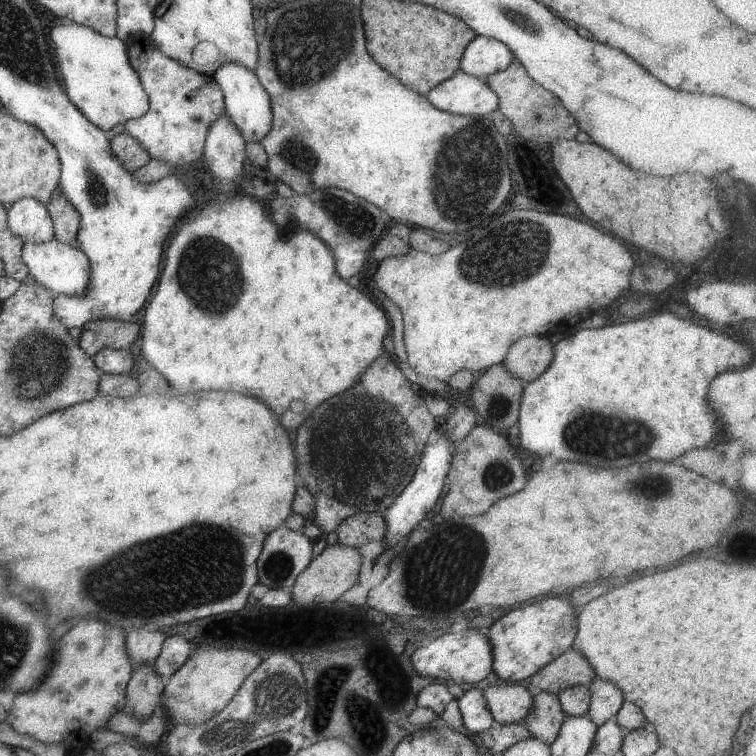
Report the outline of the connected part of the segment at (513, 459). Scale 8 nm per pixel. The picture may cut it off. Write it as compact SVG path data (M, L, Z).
M477 423L458 443L454 444L445 475L447 492L439 508L439 514L443 516L443 520L454 516L469 517L485 514L495 500L509 496L525 486L527 479L523 464L509 448L506 439L505 434Z

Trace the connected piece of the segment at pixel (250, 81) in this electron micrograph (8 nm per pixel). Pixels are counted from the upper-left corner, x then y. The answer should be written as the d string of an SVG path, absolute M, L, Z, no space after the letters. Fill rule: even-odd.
M223 63L217 70L214 70L211 78L221 89L226 118L239 131L245 142L259 143L269 132L272 123L272 112L268 94L259 84L257 77L241 65Z

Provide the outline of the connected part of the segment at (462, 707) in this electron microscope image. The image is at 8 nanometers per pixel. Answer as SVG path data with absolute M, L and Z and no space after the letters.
M471 688L457 699L462 725L471 734L480 735L495 724L492 714L486 705L484 694L476 688Z

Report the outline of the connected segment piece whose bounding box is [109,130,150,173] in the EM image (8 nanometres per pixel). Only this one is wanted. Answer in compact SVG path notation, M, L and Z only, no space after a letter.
M117 130L109 136L109 139L112 153L127 172L131 173L150 160L146 150L127 133Z

